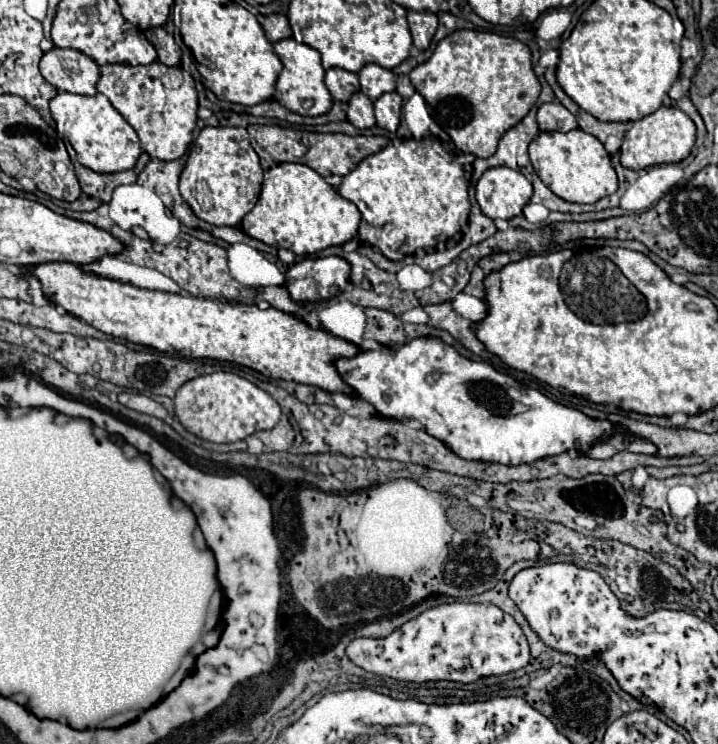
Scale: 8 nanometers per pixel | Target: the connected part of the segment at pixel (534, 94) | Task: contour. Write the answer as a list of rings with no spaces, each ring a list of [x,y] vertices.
[[[462,29],[444,37],[436,45],[432,57],[412,69],[410,81],[416,87],[416,91],[424,95],[432,119],[450,135],[454,145],[460,151],[472,153],[476,157],[490,157],[496,151],[500,137],[510,127],[520,123],[520,119],[524,119],[524,115],[534,107],[540,95],[540,83],[532,71],[528,45],[524,45],[518,39],[486,31]]]

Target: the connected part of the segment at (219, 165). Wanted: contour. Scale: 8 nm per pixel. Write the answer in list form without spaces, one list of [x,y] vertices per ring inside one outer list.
[[[204,127],[192,143],[180,175],[182,199],[196,217],[216,227],[234,227],[256,205],[262,187],[262,167],[242,127]]]

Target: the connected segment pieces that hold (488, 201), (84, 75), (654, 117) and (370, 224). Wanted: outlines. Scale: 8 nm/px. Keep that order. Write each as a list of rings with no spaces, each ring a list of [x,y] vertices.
[[[492,167],[484,171],[476,185],[476,201],[490,219],[512,219],[532,197],[532,183],[510,167]]]
[[[54,47],[40,59],[42,77],[58,91],[96,95],[96,83],[100,79],[100,65],[76,49]]]
[[[660,107],[654,113],[638,119],[624,135],[624,143],[620,149],[620,163],[628,169],[644,169],[660,163],[678,163],[686,159],[696,141],[696,125],[694,121],[676,107]]]
[[[398,139],[396,147],[388,145],[382,151],[360,161],[358,167],[344,177],[338,193],[344,199],[352,201],[362,213],[358,227],[360,241],[378,247],[384,257],[392,261],[400,261],[418,249],[434,247],[436,243],[450,239],[454,233],[462,231],[462,227],[468,223],[470,213],[468,181],[464,179],[464,169],[458,159],[448,153],[436,139]]]

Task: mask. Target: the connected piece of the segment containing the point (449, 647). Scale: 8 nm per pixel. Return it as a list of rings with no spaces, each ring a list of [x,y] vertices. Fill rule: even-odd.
[[[448,603],[424,611],[384,639],[354,639],[346,655],[364,671],[398,681],[458,681],[474,683],[491,675],[518,671],[530,661],[530,649],[520,625],[496,605]]]

